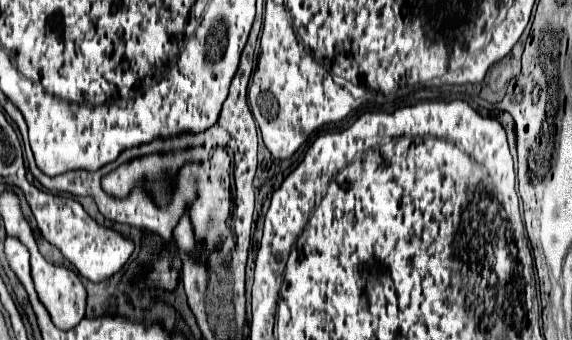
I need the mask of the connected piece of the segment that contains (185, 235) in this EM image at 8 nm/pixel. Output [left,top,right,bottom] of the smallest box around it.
[175,214,195,254]

